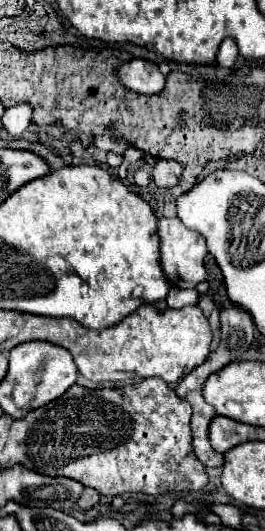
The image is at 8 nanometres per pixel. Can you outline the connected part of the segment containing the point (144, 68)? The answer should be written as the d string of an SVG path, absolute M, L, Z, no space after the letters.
M127 60L117 66L117 80L137 94L157 94L165 86L165 76L159 72L159 66L149 60Z

